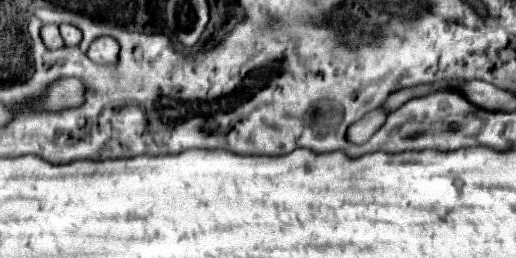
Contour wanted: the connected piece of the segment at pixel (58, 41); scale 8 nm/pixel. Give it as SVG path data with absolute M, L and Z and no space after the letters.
M45 24L41 28L41 38L43 38L43 42L45 42L47 48L59 48L59 46L65 44L63 38L61 38L61 34L59 34L59 28L55 24Z

